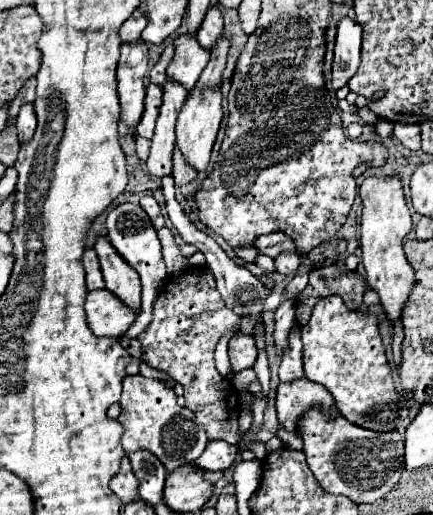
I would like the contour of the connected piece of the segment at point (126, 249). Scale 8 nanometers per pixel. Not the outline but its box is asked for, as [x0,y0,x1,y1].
[107,203,167,339]

